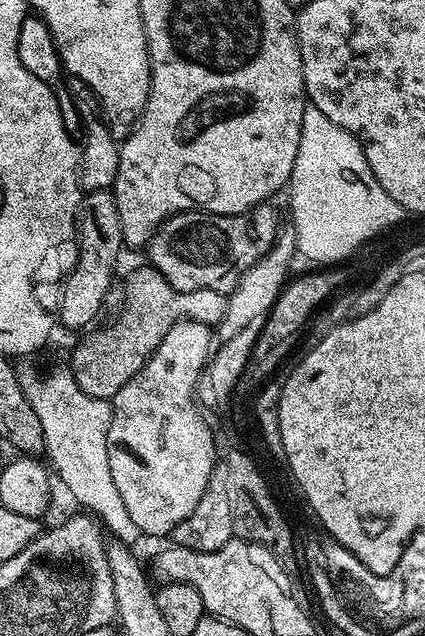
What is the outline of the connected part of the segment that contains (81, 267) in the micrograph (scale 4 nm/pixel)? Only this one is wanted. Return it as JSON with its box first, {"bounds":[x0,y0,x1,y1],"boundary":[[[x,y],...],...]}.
{"bounds":[58,190,124,330],"boundary":[[[96,190],[82,199],[77,215],[77,257],[75,267],[66,275],[59,296],[58,321],[71,330],[87,326],[99,314],[107,293],[111,290],[111,273],[119,250],[124,249],[121,220],[117,216],[114,193]]]}

